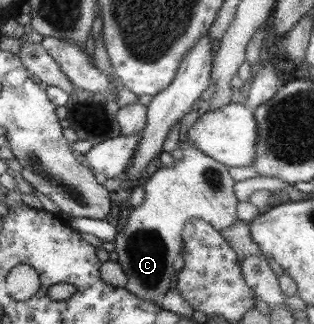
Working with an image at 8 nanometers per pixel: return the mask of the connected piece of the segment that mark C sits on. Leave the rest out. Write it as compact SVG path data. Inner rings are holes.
M187 141L179 143L178 148L183 154L181 160L174 161L172 166L163 166L157 169L143 184L143 202L132 208L124 226L117 227L116 236L112 243L114 245L113 251L117 254L117 264L125 276L128 276L128 282L123 288L137 296L138 299L146 301L153 301L155 296L165 294L169 290L171 276L176 274L171 266L180 257L180 235L187 221L201 218L222 234L223 229L229 228L238 220L235 210L237 200L233 190L234 180L227 172L227 167L201 153L197 147L193 147Z

